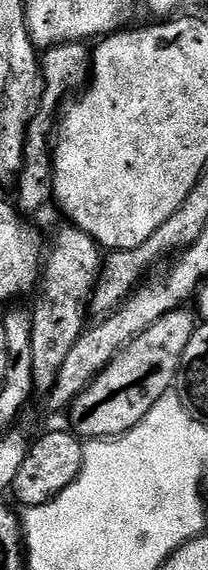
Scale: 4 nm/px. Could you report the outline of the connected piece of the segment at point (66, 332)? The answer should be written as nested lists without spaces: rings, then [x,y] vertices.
[[[72,223],[66,226],[66,229],[61,229],[54,235],[53,246],[50,249],[48,246],[39,278],[39,292],[36,294],[36,297],[38,296],[37,306],[32,306],[31,309],[33,314],[33,330],[31,331],[33,387],[38,394],[52,394],[53,384],[57,382],[57,376],[67,359],[67,354],[71,351],[71,347],[75,347],[81,334],[85,332],[87,328],[85,316],[87,318],[90,316],[93,289],[97,285],[103,264],[103,250],[97,240]]]

